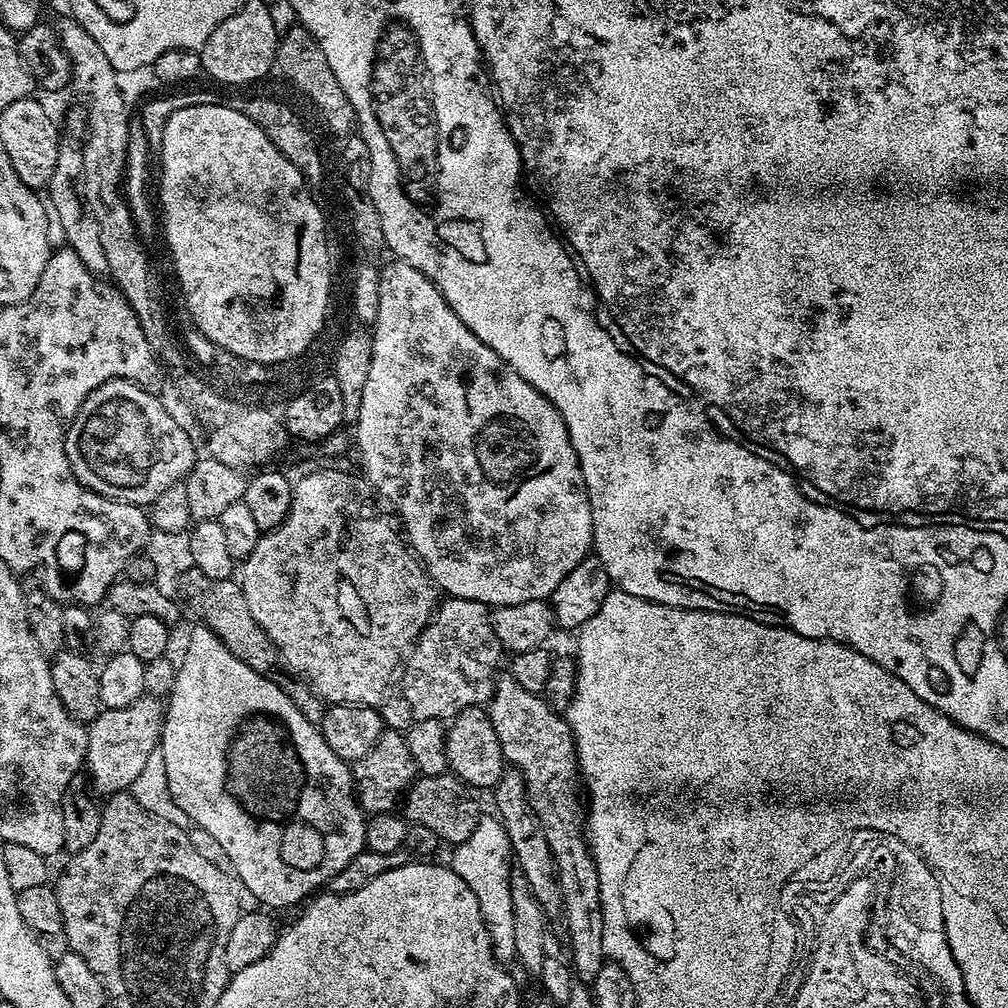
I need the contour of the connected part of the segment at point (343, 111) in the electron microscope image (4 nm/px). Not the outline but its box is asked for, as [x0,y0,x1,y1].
[275,27,357,138]

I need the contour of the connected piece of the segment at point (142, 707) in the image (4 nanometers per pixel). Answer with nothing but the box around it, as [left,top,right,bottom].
[85,696,163,796]

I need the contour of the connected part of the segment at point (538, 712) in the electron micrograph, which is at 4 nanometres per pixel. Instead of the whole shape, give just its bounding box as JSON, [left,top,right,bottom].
[486,674,606,986]

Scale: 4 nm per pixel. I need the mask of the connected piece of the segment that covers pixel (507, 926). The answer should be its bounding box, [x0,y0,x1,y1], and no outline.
[450,814,515,961]

